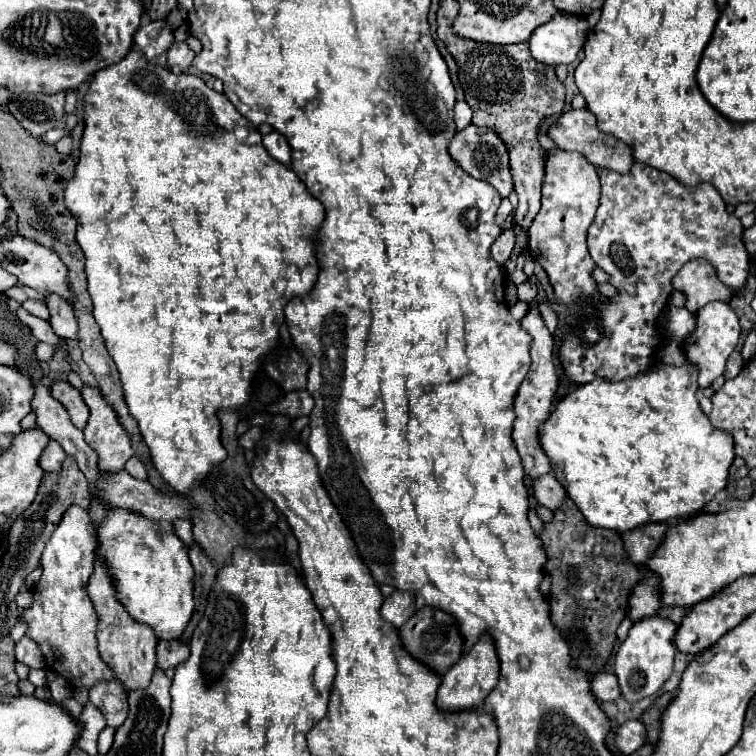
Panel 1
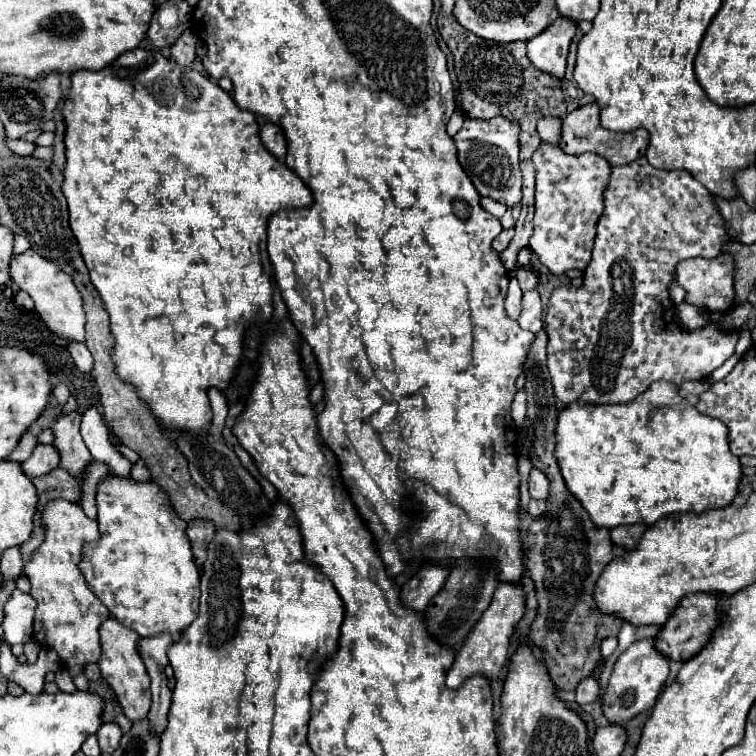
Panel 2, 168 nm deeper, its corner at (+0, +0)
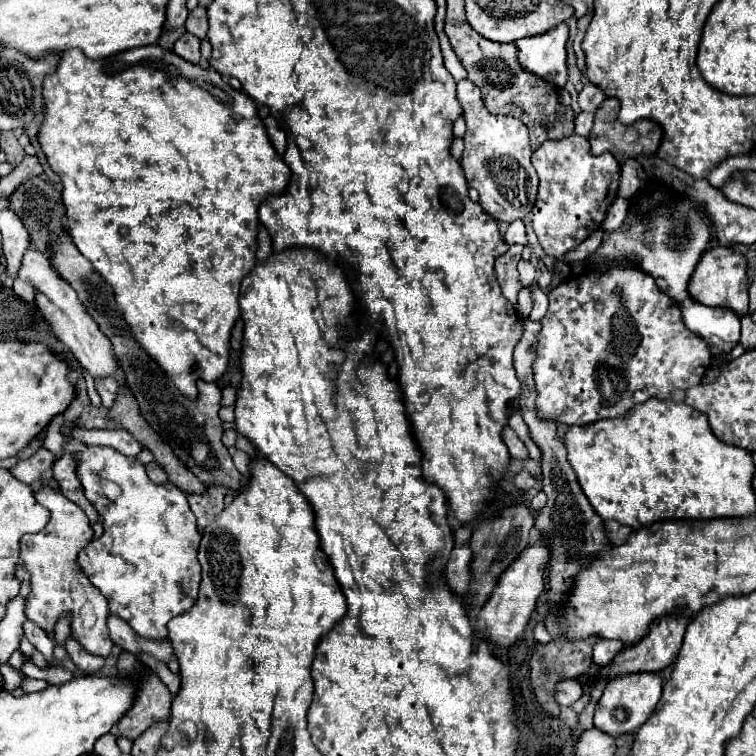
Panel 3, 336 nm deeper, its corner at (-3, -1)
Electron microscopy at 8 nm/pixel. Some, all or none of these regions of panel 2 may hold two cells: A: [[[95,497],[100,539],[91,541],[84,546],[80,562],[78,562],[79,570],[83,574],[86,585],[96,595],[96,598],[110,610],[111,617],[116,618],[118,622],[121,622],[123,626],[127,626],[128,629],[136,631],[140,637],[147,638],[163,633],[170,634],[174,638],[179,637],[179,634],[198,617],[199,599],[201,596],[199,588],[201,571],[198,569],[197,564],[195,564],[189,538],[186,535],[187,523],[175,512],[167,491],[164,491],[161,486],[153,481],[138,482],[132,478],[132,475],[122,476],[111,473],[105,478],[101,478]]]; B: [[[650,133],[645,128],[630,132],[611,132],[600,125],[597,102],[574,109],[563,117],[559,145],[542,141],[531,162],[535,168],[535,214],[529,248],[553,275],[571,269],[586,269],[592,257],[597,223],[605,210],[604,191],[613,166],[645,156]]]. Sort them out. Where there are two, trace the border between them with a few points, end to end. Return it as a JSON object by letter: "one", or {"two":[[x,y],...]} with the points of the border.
{"A":"one","B":{"two":[[558,145],[571,154],[586,151],[598,153],[612,166]]}}

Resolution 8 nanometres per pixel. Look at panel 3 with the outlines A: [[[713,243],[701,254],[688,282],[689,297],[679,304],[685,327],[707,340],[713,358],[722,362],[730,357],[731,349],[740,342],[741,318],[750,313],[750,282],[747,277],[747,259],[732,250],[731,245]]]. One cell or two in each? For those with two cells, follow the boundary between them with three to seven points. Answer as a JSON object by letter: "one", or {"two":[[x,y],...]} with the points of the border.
{"A":{"two":[[689,296],[710,306],[727,306],[741,316]]}}

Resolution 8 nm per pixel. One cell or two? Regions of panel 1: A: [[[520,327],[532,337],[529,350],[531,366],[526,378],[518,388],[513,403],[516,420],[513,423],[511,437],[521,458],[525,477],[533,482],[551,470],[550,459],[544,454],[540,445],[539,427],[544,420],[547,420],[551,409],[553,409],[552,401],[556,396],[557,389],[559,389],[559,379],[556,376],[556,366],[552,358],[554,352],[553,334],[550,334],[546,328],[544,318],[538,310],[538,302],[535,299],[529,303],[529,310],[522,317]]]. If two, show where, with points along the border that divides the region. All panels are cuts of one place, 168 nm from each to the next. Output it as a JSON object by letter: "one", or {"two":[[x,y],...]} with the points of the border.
{"A":"one"}

